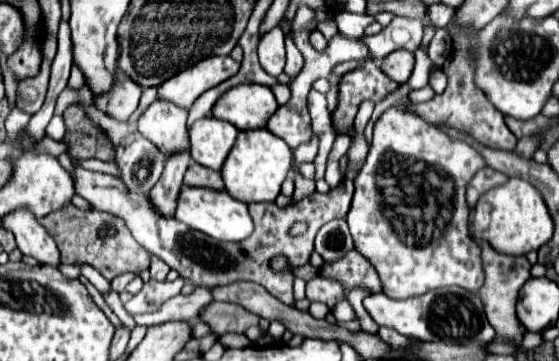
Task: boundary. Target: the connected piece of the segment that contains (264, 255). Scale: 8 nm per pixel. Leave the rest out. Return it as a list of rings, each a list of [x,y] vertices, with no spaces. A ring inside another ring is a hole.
[[[71,158],[73,164],[73,182],[75,182],[75,192],[83,196],[93,208],[111,212],[119,218],[125,220],[127,228],[135,236],[135,240],[145,246],[153,256],[161,258],[165,264],[169,264],[173,270],[179,272],[181,278],[191,280],[197,286],[205,288],[215,288],[215,286],[225,286],[233,284],[239,280],[249,280],[265,286],[269,294],[279,298],[281,302],[293,306],[293,274],[275,274],[269,268],[269,260],[277,254],[285,254],[291,262],[291,266],[301,266],[309,262],[309,256],[313,252],[313,240],[317,230],[333,220],[333,218],[345,218],[349,212],[351,196],[353,196],[353,180],[343,180],[339,186],[331,188],[329,194],[319,194],[313,192],[311,196],[303,198],[299,204],[289,204],[287,208],[277,208],[275,202],[263,202],[263,204],[249,204],[249,212],[255,222],[253,236],[249,240],[243,240],[243,244],[225,244],[217,240],[209,240],[209,236],[187,228],[187,224],[181,224],[177,218],[167,218],[167,216],[157,216],[153,212],[153,204],[149,204],[149,194],[145,192],[129,192],[125,184],[121,184],[119,178],[101,174],[101,172],[91,172],[81,168],[79,158]],[[297,220],[307,220],[309,230],[305,236],[291,238],[289,228]],[[209,246],[211,246],[211,256],[209,256]]]

